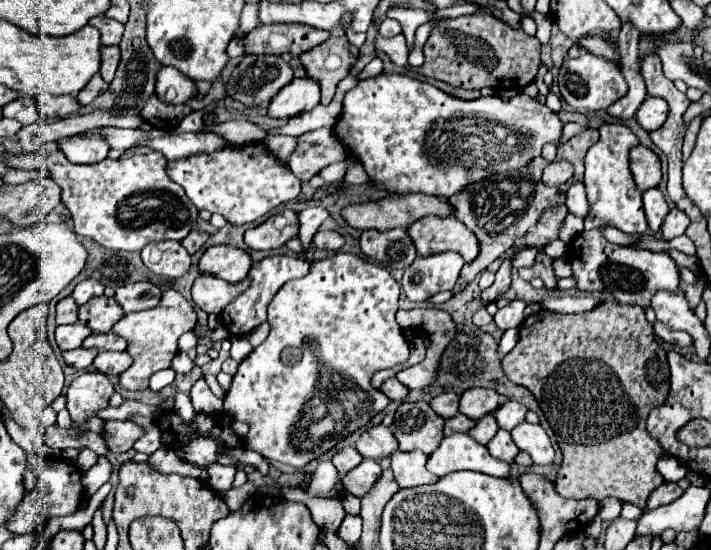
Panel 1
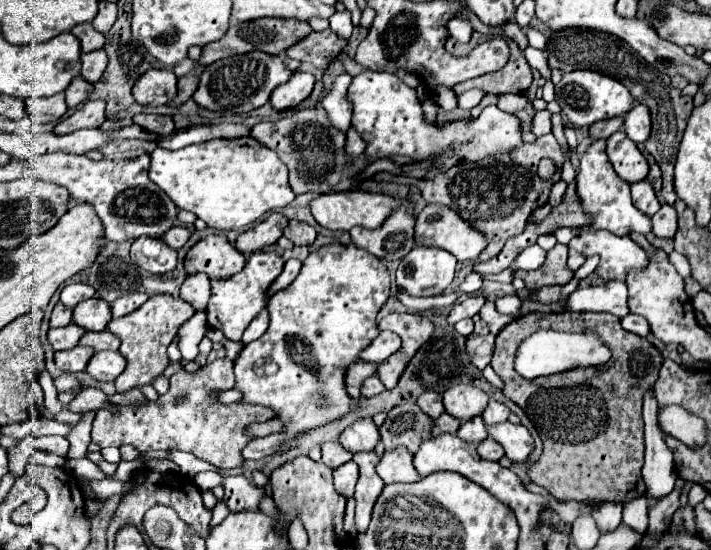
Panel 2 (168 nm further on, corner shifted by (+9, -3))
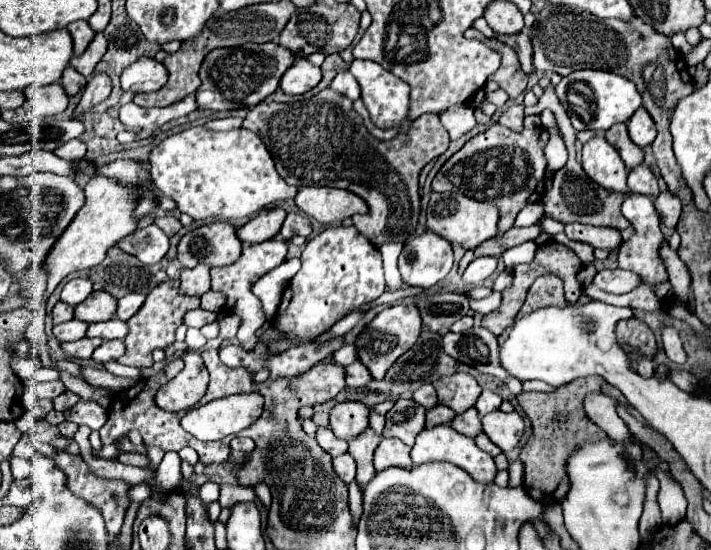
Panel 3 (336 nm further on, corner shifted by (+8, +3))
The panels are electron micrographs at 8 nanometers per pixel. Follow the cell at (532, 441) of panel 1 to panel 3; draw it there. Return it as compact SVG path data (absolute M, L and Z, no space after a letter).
M495 410L487 416L483 416L481 420L483 420L483 432L503 452L513 450L519 444L521 436L523 436L523 418L517 412L505 414L501 410Z

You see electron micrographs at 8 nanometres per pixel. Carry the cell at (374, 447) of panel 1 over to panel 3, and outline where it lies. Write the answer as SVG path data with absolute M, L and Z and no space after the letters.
M343 402L331 410L331 430L337 438L353 440L369 428L369 408L361 402Z

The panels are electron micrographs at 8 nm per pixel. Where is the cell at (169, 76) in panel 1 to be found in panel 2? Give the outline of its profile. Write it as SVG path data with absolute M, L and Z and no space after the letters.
M152 68L144 72L138 82L134 82L134 100L142 106L162 106L168 104L176 96L176 82L172 70L158 70Z

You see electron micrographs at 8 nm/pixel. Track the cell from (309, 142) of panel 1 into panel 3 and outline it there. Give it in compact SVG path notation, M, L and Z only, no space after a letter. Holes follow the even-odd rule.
M325 88L319 94L315 94L309 100L297 100L291 104L277 104L277 102L259 102L247 118L243 120L243 128L255 132L265 146L269 148L277 172L287 184L293 186L333 186L343 188L359 194L369 204L369 214L355 214L353 224L355 228L377 248L381 248L385 242L409 242L417 234L417 222L419 222L419 172L421 168L431 162L433 158L441 156L449 146L449 134L439 122L437 114L421 114L413 126L411 134L399 134L397 138L389 142L381 142L377 138L371 138L363 126L363 120L355 114L351 100L345 96ZM385 192L393 192L393 206Z

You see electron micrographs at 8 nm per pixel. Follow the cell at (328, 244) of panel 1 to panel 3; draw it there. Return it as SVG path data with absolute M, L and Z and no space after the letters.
M293 212L287 214L287 218L285 218L285 222L283 222L283 228L281 228L281 234L283 234L285 240L289 240L289 238L295 236L295 234L301 234L301 236L309 238L311 232L313 232L313 228L311 228L309 218L299 216L299 214L293 214Z

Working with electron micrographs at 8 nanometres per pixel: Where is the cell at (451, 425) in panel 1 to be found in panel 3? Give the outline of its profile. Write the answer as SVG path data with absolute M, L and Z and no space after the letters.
M441 404L427 410L427 426L429 428L433 428L437 424L449 424L453 418L455 418L455 412L447 406L441 406Z

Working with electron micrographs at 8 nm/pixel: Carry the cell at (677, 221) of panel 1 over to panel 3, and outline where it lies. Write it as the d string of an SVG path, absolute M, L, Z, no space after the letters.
M669 190L661 192L655 198L655 208L657 208L659 216L661 216L661 222L667 228L675 228L679 216L681 216L681 202L679 202L679 198L675 198Z

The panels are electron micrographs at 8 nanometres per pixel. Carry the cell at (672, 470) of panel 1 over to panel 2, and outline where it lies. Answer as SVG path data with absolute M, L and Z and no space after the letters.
M646 392L644 398L644 422L646 422L646 460L642 468L642 478L646 484L646 496L654 500L662 500L674 490L674 482L678 478L672 452L664 444L664 436L656 422L658 402L654 400L654 392Z

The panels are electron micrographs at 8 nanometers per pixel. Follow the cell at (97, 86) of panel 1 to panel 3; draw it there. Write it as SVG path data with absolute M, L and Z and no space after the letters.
M69 66L69 68L63 72L63 76L61 76L61 86L65 88L65 92L67 92L69 98L75 96L85 84L87 84L87 78L81 76L77 70L73 70L71 66Z

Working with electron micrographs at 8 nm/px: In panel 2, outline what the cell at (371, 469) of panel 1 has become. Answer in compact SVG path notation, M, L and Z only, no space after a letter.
M352 460L348 464L342 464L342 468L334 470L334 488L340 494L344 494L346 498L350 498L354 494L356 480L358 480L358 466Z

